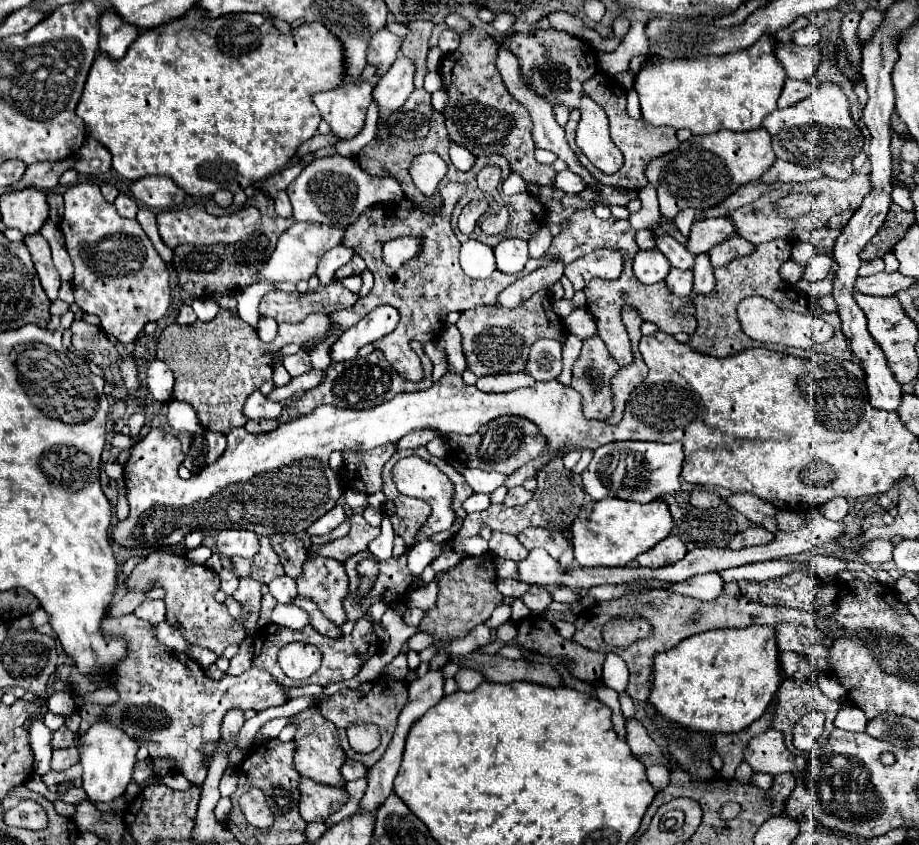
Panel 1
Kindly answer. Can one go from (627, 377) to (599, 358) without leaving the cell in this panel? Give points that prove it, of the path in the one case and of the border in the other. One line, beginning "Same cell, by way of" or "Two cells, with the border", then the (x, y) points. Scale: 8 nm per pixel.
Two cells, with the border (607, 420), (613, 414), (614, 411), (611, 381), (613, 380), (613, 377), (622, 368)

